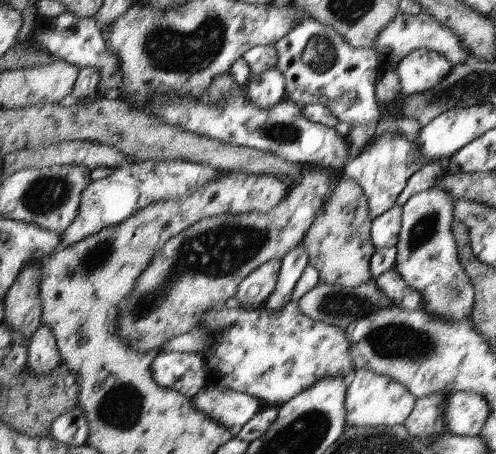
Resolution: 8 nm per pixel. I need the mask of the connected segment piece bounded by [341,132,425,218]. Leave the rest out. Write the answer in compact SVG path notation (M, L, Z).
M380 133L375 134L376 138L368 144L366 151L362 151L357 157L347 162L341 174L341 176L355 180L362 187L369 215L372 218L379 217L395 207L396 200L406 188L406 182L410 176L425 165L423 163L425 158L421 157L421 152L414 142L409 142L400 135Z

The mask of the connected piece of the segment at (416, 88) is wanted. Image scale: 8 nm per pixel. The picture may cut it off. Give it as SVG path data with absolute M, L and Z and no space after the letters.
M424 48L410 51L400 60L395 71L402 84L402 94L407 97L438 86L452 68L451 61L443 53Z

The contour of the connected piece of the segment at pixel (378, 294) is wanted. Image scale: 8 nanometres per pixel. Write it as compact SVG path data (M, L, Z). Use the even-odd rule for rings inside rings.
M374 278L357 287L345 287L339 284L331 285L320 281L300 300L297 300L296 304L304 316L343 329L346 329L349 324L353 324L355 320L369 315L372 310L378 310L380 307L396 307L396 304L391 302L391 298L377 287Z

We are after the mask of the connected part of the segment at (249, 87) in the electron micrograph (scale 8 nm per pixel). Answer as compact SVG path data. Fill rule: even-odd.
M274 68L259 75L252 75L244 89L253 105L267 109L279 105L287 98L285 83L282 73Z

